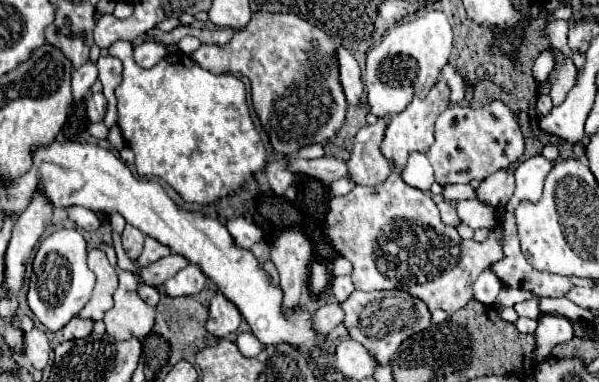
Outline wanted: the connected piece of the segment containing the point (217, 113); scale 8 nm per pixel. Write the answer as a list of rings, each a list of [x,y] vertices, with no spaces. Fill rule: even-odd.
[[[125,41],[109,47],[109,55],[123,61],[123,83],[115,91],[119,101],[119,129],[125,143],[135,153],[135,169],[139,177],[163,179],[187,203],[211,207],[217,199],[235,195],[249,179],[255,177],[255,173],[267,167],[267,151],[249,115],[245,85],[237,77],[229,73],[213,75],[195,65],[191,57],[181,51],[167,55],[151,69],[141,69],[133,61],[131,53],[133,47]]]

